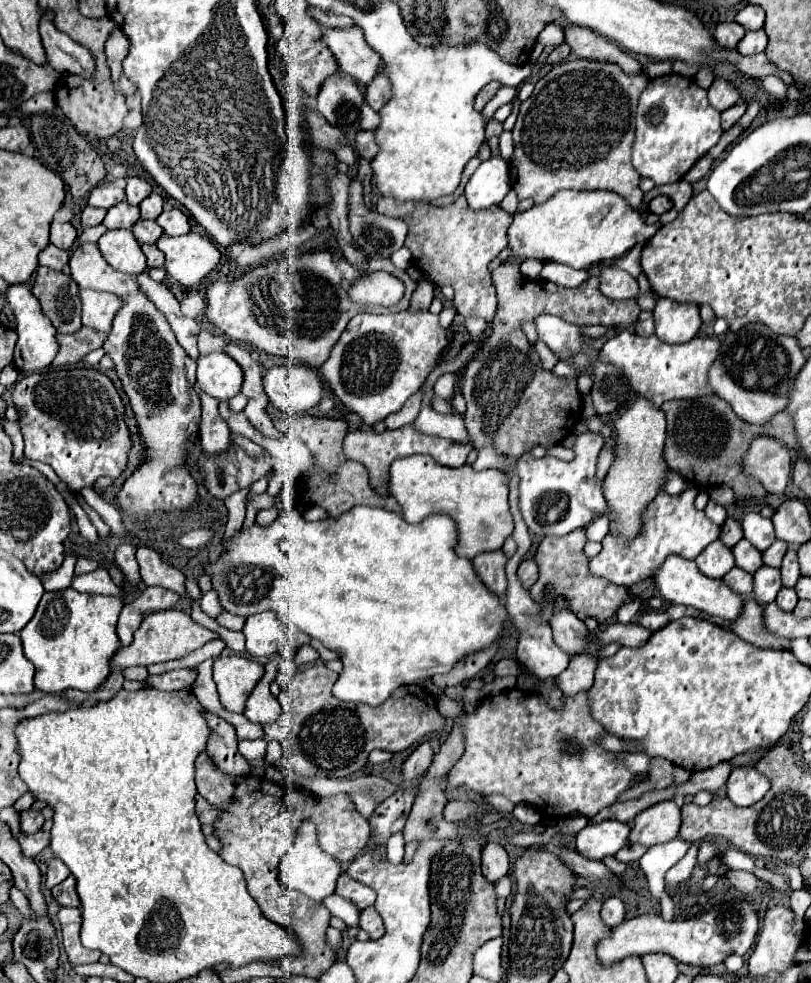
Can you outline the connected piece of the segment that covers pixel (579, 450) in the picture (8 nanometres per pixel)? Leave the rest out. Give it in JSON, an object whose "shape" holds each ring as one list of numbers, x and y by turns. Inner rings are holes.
{"shape":[[581,433,575,435,575,459,571,463,559,461,555,457,545,455,543,459,531,457,531,453,523,453,517,463,519,483,519,509,525,519,525,525,531,535,555,535,563,537,571,531,563,531,563,525,587,527,593,517,609,515,607,501,603,497,603,481,595,483,595,467,597,458,604,445,604,438,597,433]]}

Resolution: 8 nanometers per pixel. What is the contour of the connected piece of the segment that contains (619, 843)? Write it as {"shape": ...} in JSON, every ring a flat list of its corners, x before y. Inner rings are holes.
{"shape":[[607,819,601,823,589,823,585,829,577,833,577,853,587,859,603,859,607,855,615,855,621,847,627,845,631,827,627,823]]}

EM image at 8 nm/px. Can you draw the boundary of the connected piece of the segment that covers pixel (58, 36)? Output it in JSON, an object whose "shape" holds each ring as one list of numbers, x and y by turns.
{"shape":[[45,13,41,17,39,31,41,31,43,47,47,51,49,65,59,75,73,73,73,75,79,75,83,79,93,79,95,57,91,55,91,51,85,45,73,41,69,35,55,29,55,25,51,23,51,13]]}

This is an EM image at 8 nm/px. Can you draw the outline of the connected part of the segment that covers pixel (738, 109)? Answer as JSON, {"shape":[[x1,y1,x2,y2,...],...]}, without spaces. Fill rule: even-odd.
{"shape":[[739,101,739,103,733,105,731,109,725,109,725,111,721,113,721,127,727,131,733,123,737,123,737,121,743,117,745,109,747,109,747,103,745,103,745,101]]}

